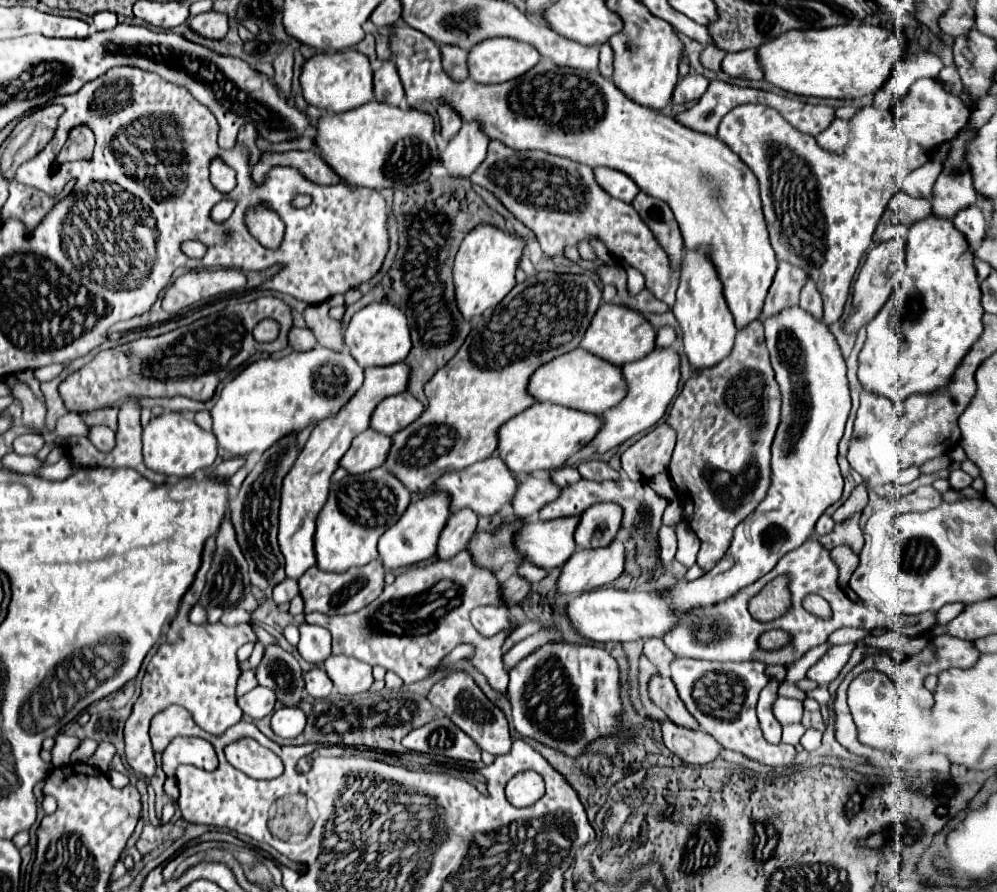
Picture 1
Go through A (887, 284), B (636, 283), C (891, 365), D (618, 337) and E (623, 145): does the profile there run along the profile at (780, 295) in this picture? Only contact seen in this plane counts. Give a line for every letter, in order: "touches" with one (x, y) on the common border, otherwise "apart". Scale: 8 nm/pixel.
A: apart
B: apart
C: apart
D: apart
E: touches (769, 289)

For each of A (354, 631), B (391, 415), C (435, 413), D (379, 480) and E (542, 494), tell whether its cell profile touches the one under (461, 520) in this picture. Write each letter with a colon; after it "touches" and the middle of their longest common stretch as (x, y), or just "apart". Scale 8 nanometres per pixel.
A: touches (450, 556)
B: apart
C: apart
D: apart
E: apart

